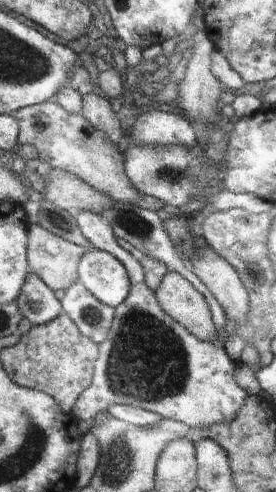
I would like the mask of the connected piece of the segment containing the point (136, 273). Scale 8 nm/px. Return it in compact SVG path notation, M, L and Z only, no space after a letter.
M79 210L74 214L76 223L96 250L111 253L124 264L130 280L128 297L115 307L115 319L106 340L99 343L99 357L95 361L92 384L80 395L73 408L73 415L80 420L92 420L102 415L112 406L134 406L162 417L176 420L190 427L211 426L230 421L248 397L244 389L235 383L234 363L216 340L202 341L193 336L182 325L175 323L158 303L155 292L145 282L145 271L139 259L122 248L117 242L114 230L103 220L100 214L90 210Z

